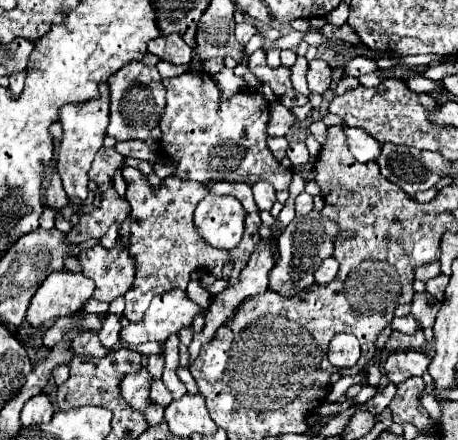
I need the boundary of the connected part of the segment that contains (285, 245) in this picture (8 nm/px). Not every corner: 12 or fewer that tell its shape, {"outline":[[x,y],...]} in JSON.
{"outline":[[317,211],[277,239],[269,289],[295,297],[315,283],[341,229]]}

